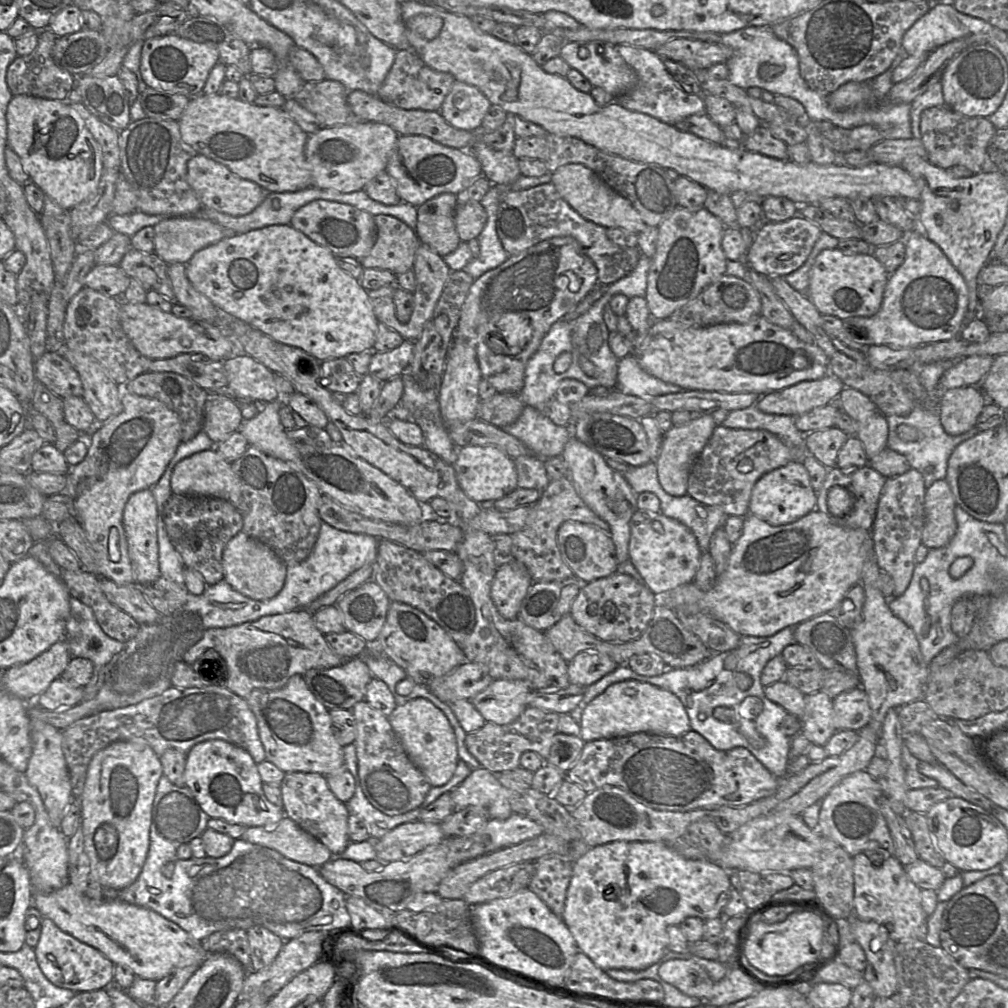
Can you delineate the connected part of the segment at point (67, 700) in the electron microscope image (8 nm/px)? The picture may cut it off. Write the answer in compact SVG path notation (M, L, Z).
M60 677L51 682L34 701L34 704L46 710L70 708L83 700L84 687L72 686Z

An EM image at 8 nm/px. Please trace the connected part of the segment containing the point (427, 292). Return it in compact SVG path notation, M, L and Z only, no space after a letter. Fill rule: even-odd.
M378 214L374 216L374 220L377 229L376 240L369 254L359 259L362 267L389 270L396 275L413 269L416 280L413 292L413 311L408 322L402 323L396 316L393 300L397 287L396 283L367 291L374 314L378 321L397 331L404 339L415 341L421 335L426 322L432 316L451 270L443 257L426 244L421 243L415 229L412 229L400 219L388 214Z

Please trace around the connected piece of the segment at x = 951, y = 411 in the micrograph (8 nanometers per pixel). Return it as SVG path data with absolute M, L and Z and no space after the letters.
M973 386L945 390L940 397L940 421L944 431L951 436L972 429L988 401L984 393Z

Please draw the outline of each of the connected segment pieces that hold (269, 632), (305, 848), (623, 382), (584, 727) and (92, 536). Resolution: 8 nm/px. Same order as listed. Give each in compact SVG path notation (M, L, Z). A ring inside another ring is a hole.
M308 609L267 615L254 621L225 628L210 628L204 632L197 643L187 649L182 661L192 665L208 649L218 652L225 662L227 669L225 687L245 699L254 689L278 690L295 674L304 675L312 668L331 668L347 660L330 648L324 634L315 625L313 613Z
M287 816L273 827L247 827L241 839L271 848L293 861L315 868L335 857L323 843Z
M633 355L618 361L616 389L623 394L651 399L657 396L685 391L679 386L665 383L645 372Z
M636 680L614 683L583 707L580 723L584 742L626 737L637 733L680 736L690 731L687 712L671 692Z
M119 385L123 410L109 421L97 424L88 437L88 450L84 459L69 466L67 484L61 493L72 499L72 514L83 527L92 548L96 564L96 576L107 578L118 585L135 584L128 553L128 542L123 527L123 509L134 492L151 489L160 479L174 456L181 441L181 425L177 414L166 404L156 399L128 392Z

